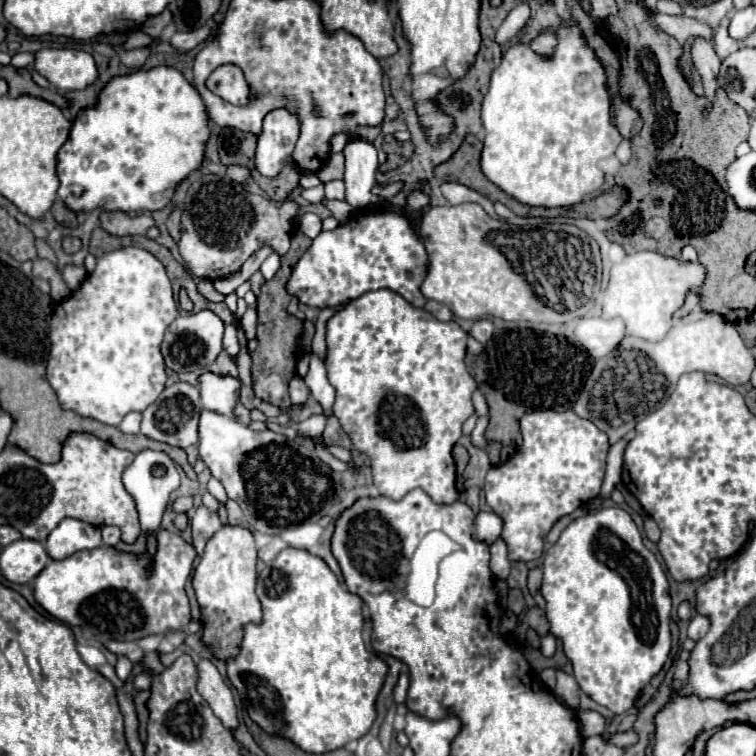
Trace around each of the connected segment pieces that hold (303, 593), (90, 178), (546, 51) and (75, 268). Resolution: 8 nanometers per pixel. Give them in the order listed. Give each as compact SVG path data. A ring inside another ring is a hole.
M287 547L283 549L261 573L259 573L259 579L257 579L257 597L263 605L263 621L261 623L247 623L243 627L243 641L239 645L239 653L233 655L233 657L227 657L227 679L231 683L231 687L235 687L237 695L241 697L243 705L247 707L247 713L249 717L265 731L265 733L271 733L271 735L279 735L283 739L291 739L297 747L301 747L303 751L307 753L315 753L315 755L323 755L323 753L329 753L329 751L335 751L339 747L343 747L347 741L351 739L359 739L363 737L373 721L375 721L375 699L377 699L377 693L383 685L383 677L387 673L387 665L383 663L383 659L379 659L375 653L369 653L367 647L365 647L365 641L363 641L363 613L361 613L361 605L363 601L349 593L335 577L335 573L327 567L327 563L315 555L311 555L309 551L305 549L295 549L295 547ZM267 689L275 689L277 697L279 697L279 703L281 707L279 709L273 709L271 705L265 703L265 691Z
M155 67L149 71L141 69L133 75L115 77L101 91L97 105L83 109L77 115L71 135L57 155L57 173L61 179L59 197L73 211L103 207L107 211L119 209L135 215L161 209L171 201L177 183L191 171L199 169L207 139L207 109L201 95L191 83L187 83L183 73L173 67Z
M545 31L537 39L531 41L531 47L537 53L541 53L541 55L551 55L553 53L553 47L555 47L555 35L551 31Z
M65 265L61 269L61 275L63 275L63 281L67 283L67 287L71 291L75 291L81 285L81 281L87 277L87 271L83 265Z

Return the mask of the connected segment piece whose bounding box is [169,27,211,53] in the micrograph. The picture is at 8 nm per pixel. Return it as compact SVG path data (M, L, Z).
M201 27L201 29L195 29L195 31L189 31L189 33L175 33L169 43L173 49L177 49L179 53L187 53L191 51L193 47L197 47L201 41L205 41L209 37L209 29L207 27Z

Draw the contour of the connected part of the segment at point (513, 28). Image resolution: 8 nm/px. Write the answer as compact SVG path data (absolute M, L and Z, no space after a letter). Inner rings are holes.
M519 5L515 11L511 11L511 15L503 21L503 25L497 31L497 43L501 43L501 45L509 43L511 37L517 35L519 29L527 23L527 19L529 19L529 7Z

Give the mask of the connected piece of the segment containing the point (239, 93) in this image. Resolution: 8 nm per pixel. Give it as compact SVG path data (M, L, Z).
M223 65L211 73L207 87L233 105L247 105L249 85L243 77L243 71L235 65Z

